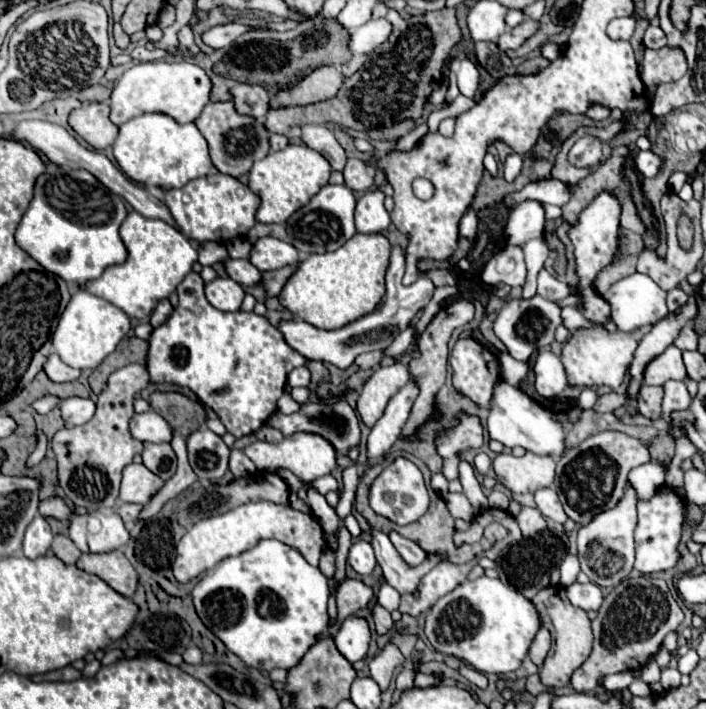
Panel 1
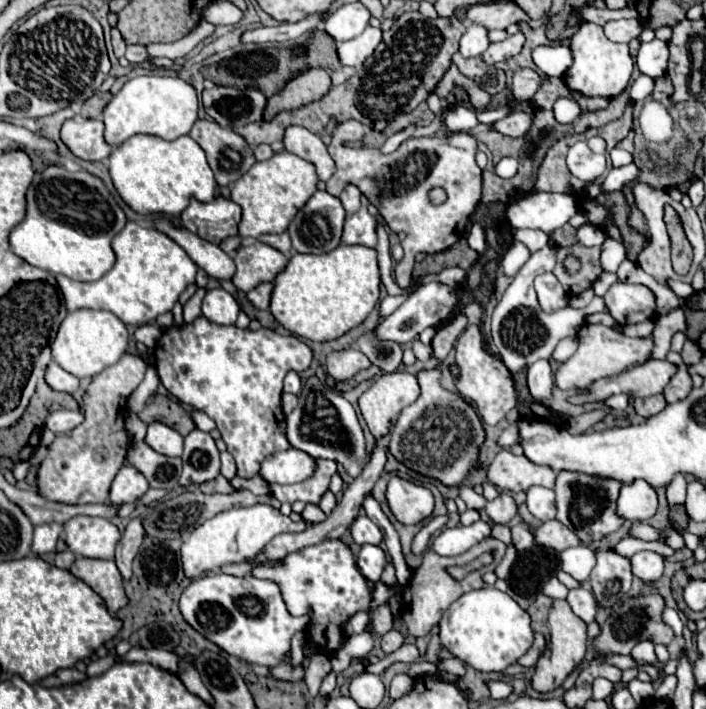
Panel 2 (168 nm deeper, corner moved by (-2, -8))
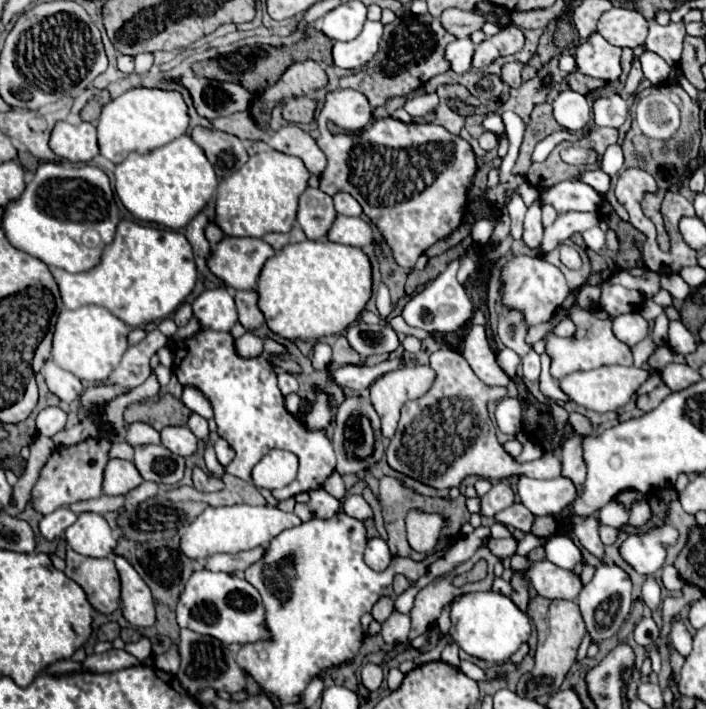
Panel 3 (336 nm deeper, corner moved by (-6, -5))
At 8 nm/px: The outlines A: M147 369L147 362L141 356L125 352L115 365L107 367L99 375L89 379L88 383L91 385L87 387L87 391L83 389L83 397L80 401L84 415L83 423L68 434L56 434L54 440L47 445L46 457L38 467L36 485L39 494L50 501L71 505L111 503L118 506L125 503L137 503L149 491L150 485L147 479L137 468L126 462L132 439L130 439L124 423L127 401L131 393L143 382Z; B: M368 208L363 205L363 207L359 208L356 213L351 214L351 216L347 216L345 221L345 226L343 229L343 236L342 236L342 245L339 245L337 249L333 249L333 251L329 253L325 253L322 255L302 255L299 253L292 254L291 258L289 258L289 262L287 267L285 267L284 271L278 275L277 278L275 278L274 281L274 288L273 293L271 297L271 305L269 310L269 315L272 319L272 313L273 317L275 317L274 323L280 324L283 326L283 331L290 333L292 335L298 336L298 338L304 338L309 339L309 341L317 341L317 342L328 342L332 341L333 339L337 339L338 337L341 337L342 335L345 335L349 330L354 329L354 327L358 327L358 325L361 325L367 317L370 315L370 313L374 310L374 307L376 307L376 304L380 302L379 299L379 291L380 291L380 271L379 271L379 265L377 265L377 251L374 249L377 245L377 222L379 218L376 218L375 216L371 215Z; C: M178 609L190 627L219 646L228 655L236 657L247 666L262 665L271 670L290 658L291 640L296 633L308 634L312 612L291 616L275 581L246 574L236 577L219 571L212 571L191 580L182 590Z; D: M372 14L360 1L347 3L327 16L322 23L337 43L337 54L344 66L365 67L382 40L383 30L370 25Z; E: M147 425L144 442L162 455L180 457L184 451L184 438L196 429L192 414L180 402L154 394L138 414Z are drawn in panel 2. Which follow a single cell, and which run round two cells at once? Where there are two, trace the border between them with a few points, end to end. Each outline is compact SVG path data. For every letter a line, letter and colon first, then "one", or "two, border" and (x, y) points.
A: two, border (126, 462), (111, 481), (108, 494), (109, 502)
B: two, border (342, 244), (364, 244), (367, 247), (373, 248)
C: one
D: two, border (369, 23), (357, 36), (337, 43)
E: two, border (147, 426), (153, 421), (160, 421), (173, 428), (183, 438)

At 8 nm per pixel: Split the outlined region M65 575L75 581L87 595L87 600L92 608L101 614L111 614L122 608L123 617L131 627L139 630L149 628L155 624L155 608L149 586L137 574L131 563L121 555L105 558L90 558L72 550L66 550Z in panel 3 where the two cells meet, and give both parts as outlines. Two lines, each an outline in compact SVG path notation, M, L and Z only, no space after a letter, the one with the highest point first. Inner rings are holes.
M70 547L66 552L65 575L81 586L92 608L101 614L121 608L120 576L113 557L90 558Z
M116 555L113 559L120 576L120 607L123 617L136 630L153 626L156 617L149 586L126 558Z

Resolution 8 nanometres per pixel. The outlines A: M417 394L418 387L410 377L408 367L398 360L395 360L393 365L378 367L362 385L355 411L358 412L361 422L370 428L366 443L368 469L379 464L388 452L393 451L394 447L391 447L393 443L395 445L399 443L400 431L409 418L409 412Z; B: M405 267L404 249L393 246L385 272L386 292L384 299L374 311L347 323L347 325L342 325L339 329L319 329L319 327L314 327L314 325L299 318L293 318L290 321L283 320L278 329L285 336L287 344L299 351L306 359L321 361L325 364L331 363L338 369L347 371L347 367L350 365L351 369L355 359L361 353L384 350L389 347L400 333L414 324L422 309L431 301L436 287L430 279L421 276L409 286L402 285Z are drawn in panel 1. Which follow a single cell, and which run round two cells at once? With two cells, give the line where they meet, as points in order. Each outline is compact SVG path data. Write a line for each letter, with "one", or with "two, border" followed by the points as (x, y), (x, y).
A: two, border (411, 380), (386, 403), (380, 416), (370, 428)
B: one

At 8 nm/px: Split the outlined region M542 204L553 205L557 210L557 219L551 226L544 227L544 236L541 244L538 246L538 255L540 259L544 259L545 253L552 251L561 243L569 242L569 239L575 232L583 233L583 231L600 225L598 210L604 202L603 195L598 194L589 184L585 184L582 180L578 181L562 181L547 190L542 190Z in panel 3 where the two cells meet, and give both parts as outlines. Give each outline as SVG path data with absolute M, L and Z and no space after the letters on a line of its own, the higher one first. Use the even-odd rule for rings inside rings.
M580 179L559 182L541 193L542 199L539 201L553 205L558 214L570 211L598 213L604 202L603 195Z
M570 211L558 214L551 226L544 227L544 236L538 246L540 259L544 259L545 253L552 251L561 243L569 242L575 232L583 233L598 225L600 225L598 213Z

